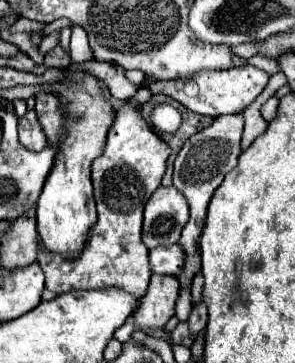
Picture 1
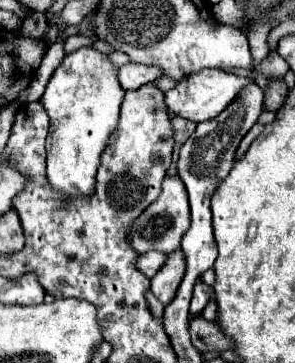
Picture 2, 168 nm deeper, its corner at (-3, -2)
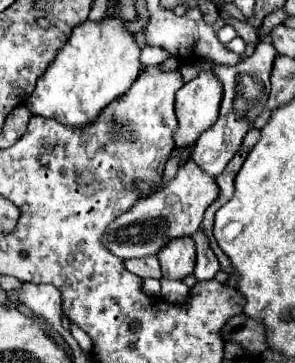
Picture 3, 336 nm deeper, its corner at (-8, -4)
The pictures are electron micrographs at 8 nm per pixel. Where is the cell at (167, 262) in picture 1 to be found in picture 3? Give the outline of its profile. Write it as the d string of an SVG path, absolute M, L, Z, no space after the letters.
M142 257L142 259L128 259L124 261L124 267L128 271L132 271L134 275L146 279L146 277L154 277L154 279L160 279L160 263L158 263L158 257Z

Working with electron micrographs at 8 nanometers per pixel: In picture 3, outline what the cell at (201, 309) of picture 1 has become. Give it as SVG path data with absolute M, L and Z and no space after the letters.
M200 231L194 235L194 241L196 241L196 253L198 253L194 277L196 277L196 281L210 281L218 273L220 263L216 259L216 255L212 253L210 245L204 243L204 235L200 235Z

